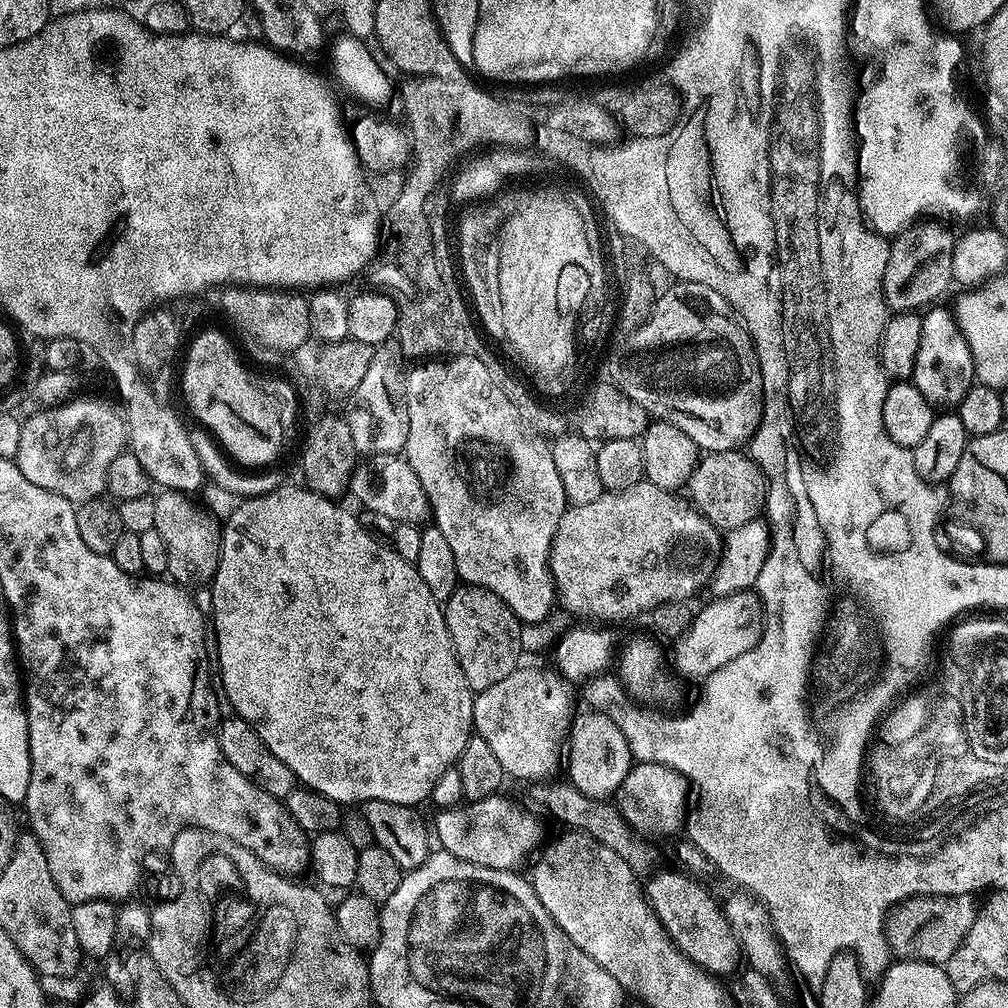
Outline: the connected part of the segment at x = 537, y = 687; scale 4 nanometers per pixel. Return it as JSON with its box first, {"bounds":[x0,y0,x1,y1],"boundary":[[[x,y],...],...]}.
{"bounds":[472,666,578,782],"boundary":[[[518,666],[510,674],[506,674],[506,678],[502,678],[502,682],[494,682],[494,686],[490,686],[486,690],[475,693],[474,696],[474,714],[472,715],[472,727],[475,735],[481,736],[488,747],[488,756],[498,766],[502,766],[505,777],[516,780],[544,780],[540,782],[548,782],[553,779],[552,776],[556,771],[561,771],[562,765],[566,760],[566,749],[572,735],[572,723],[578,716],[578,707],[576,708],[576,700],[578,704],[578,696],[572,693],[573,685],[565,680],[559,672],[548,668],[524,668],[525,666]]]}

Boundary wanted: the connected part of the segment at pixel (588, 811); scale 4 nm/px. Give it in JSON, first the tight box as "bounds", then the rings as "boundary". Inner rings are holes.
{"bounds":[540,782,661,878],"boundary":[[[552,782],[541,787],[544,789],[540,792],[540,800],[544,803],[546,811],[556,819],[568,823],[572,827],[569,829],[589,836],[591,840],[596,840],[602,846],[614,850],[614,854],[618,854],[618,858],[622,858],[622,862],[626,862],[626,866],[630,866],[630,870],[634,870],[641,878],[651,877],[661,867],[660,852],[652,845],[655,843],[649,837],[636,832],[630,826],[630,822],[626,822],[626,818],[615,803],[590,798],[579,792],[570,782],[556,783]]]}

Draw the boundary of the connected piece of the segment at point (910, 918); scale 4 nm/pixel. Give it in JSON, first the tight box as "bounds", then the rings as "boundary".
{"bounds":[884,896,977,965],"boundary":[[[910,896],[889,911],[884,922],[888,951],[900,960],[921,960],[927,964],[947,965],[948,959],[964,944],[976,917],[977,901],[967,896]]]}

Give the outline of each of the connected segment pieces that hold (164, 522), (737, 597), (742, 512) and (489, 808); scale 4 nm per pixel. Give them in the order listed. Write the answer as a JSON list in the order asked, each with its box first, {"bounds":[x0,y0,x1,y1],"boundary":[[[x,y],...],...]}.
[{"bounds":[154,490,222,586],"boundary":[[[164,490],[155,497],[154,528],[166,542],[166,555],[170,557],[167,575],[181,586],[211,585],[218,570],[222,524],[204,508],[195,504],[193,497],[184,491]]]},{"bounds":[675,591,765,676],"boundary":[[[755,591],[712,598],[701,612],[693,615],[688,632],[675,641],[677,666],[688,676],[712,676],[726,662],[734,662],[734,658],[754,650],[764,633],[765,619],[764,605]]]},{"bounds":[686,451,768,530],"boundary":[[[743,451],[735,452],[709,452],[697,463],[692,478],[686,485],[687,491],[692,491],[690,495],[691,503],[696,505],[696,509],[709,520],[716,528],[721,530],[731,530],[738,526],[746,526],[746,522],[757,519],[765,511],[768,499],[768,486],[764,479],[764,471],[756,465],[751,455]]]},{"bounds":[434,794,544,870],"boundary":[[[504,794],[486,796],[483,800],[473,800],[455,808],[445,808],[435,814],[437,816],[434,836],[435,839],[436,836],[440,839],[439,847],[443,851],[454,854],[454,858],[462,858],[466,862],[478,866],[497,868],[498,870],[519,869],[521,867],[519,864],[544,840],[543,822],[530,809],[523,808],[522,805],[515,804],[512,800],[507,800]]]}]

